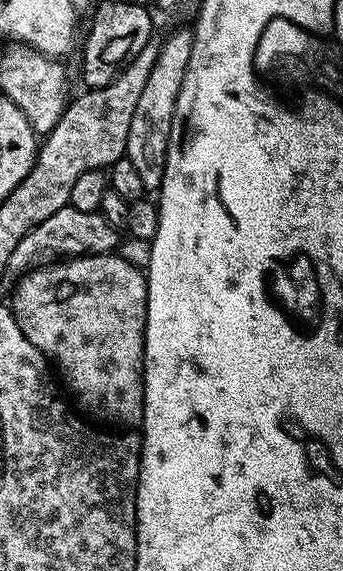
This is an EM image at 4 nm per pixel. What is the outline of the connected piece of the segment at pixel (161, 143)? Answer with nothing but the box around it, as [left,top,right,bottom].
[125,27,194,190]

